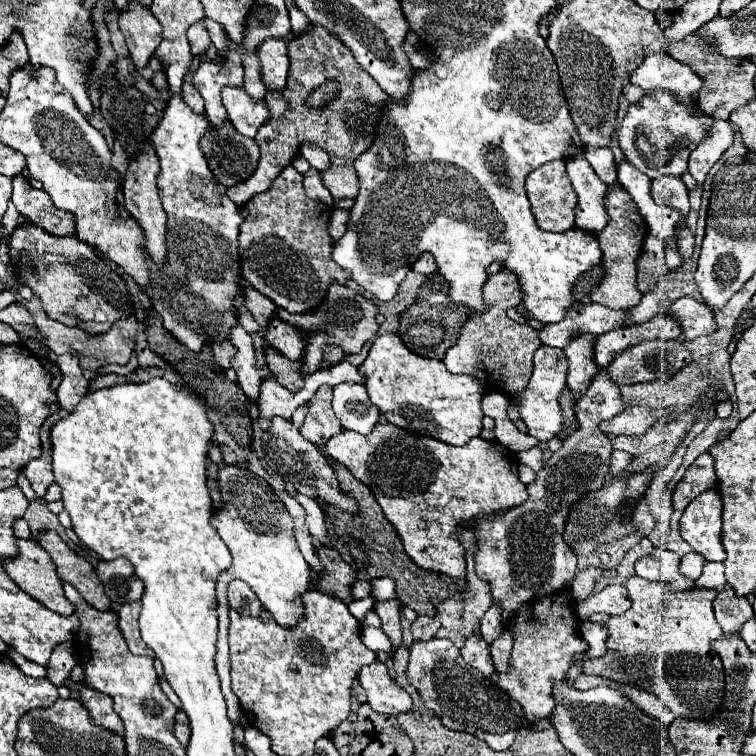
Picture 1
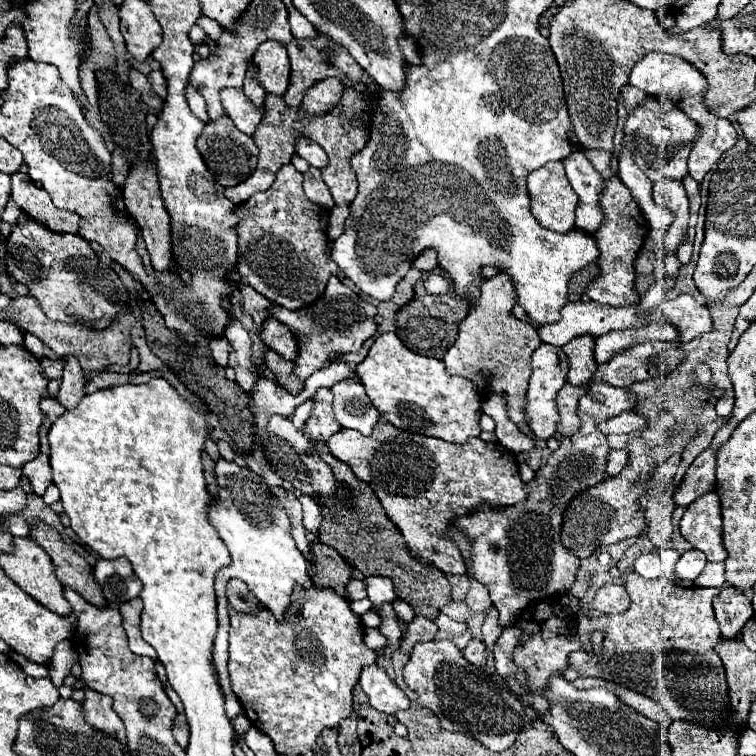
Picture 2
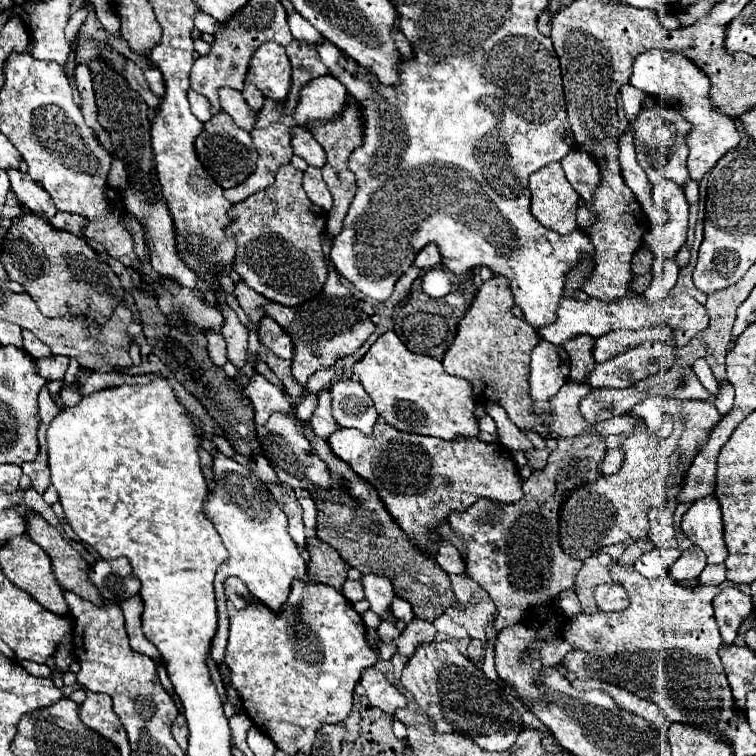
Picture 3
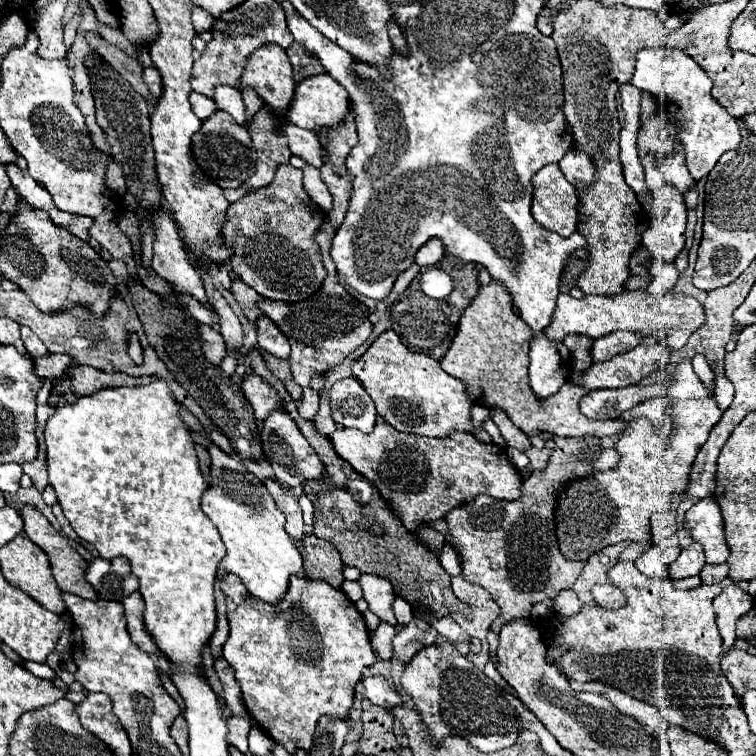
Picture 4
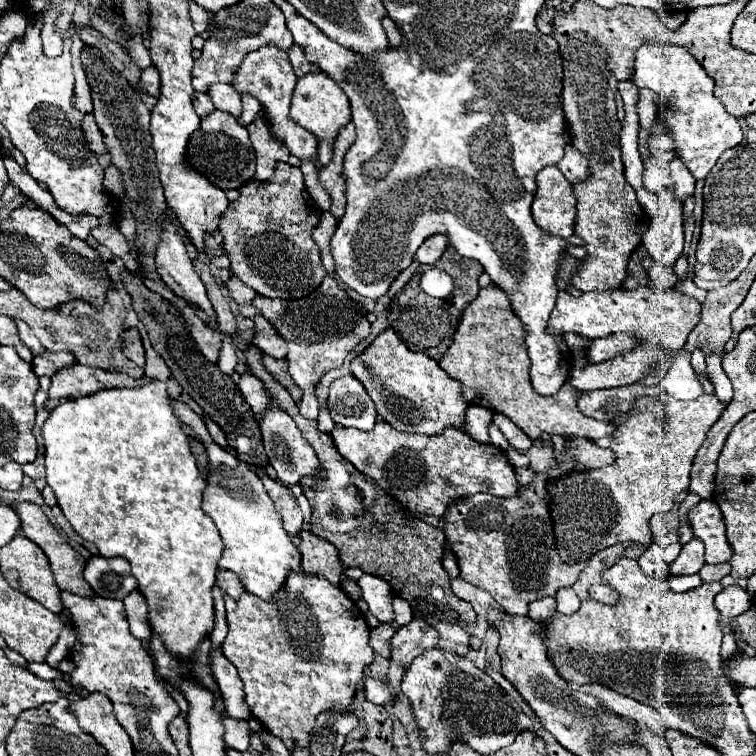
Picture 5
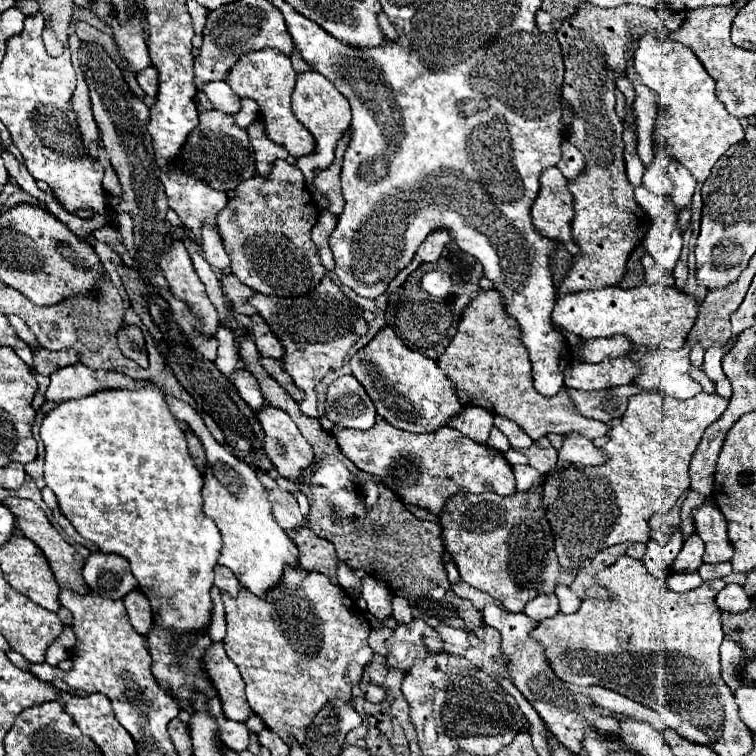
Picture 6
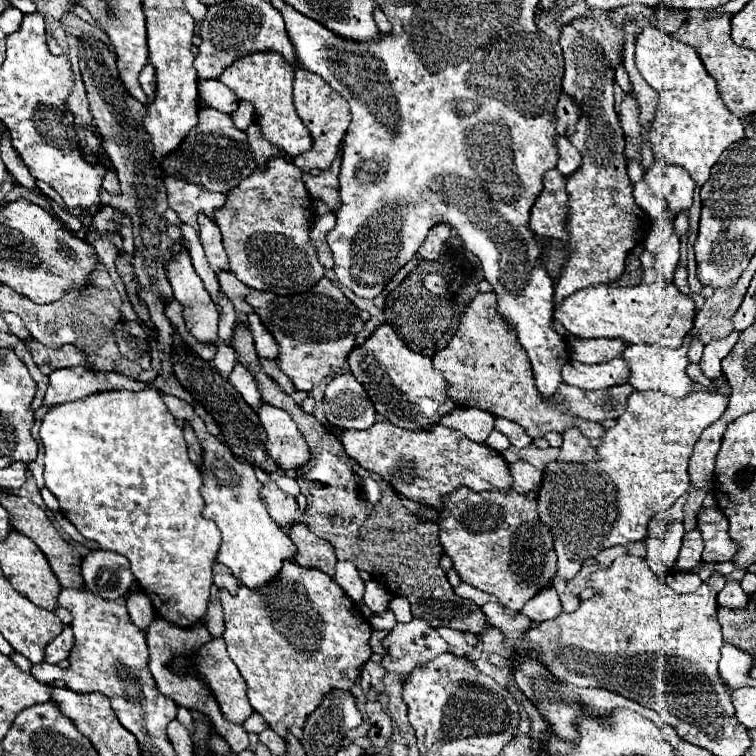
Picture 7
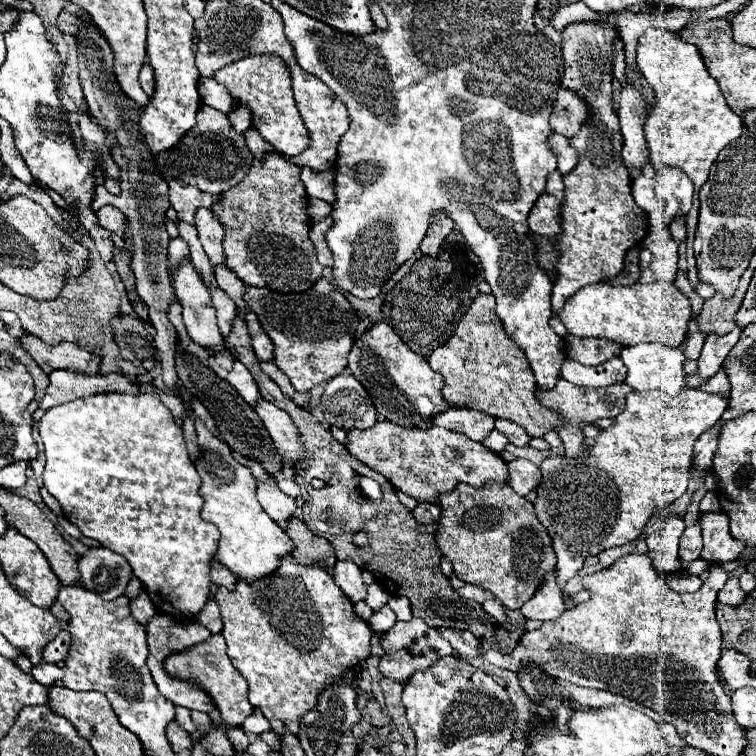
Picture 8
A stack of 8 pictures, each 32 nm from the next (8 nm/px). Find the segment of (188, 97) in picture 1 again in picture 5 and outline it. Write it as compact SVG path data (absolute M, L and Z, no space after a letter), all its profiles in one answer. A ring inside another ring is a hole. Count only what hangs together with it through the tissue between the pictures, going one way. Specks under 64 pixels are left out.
M196 92L196 96L192 96L192 102L194 102L194 110L196 110L198 116L206 116L206 114L210 114L214 110L212 100L206 94L202 94L202 92L200 94Z

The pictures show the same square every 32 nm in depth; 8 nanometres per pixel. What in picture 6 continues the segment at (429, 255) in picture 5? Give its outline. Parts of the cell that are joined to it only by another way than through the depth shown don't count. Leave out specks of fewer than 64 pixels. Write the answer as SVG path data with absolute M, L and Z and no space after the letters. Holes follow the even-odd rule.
M438 228L436 232L428 234L428 238L422 242L422 246L418 248L418 256L422 262L436 262L440 258L442 248L446 246L446 242L450 240L450 234L446 228Z

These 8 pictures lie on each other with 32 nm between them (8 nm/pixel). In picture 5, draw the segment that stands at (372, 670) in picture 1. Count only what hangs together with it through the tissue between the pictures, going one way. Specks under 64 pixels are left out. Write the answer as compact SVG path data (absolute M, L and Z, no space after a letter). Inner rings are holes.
M366 678L364 684L366 684L366 700L370 700L374 704L388 704L394 698L390 688L386 684L382 684L380 680Z

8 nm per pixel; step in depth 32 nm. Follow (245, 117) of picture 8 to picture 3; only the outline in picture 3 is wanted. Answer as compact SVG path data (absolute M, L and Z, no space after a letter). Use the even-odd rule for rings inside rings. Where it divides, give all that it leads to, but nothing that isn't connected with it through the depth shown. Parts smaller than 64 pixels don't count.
M246 84L246 86L244 86L244 90L242 90L242 94L244 94L244 98L246 98L248 106L250 106L254 112L258 112L258 110L262 108L262 104L264 104L264 96L256 90L256 86Z

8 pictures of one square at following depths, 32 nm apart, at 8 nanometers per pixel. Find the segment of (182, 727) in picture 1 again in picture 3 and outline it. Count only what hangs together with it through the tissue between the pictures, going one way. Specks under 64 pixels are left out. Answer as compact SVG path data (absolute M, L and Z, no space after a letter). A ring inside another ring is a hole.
M178 714L178 718L172 724L172 736L178 742L178 746L186 752L188 750L188 724L182 714Z

